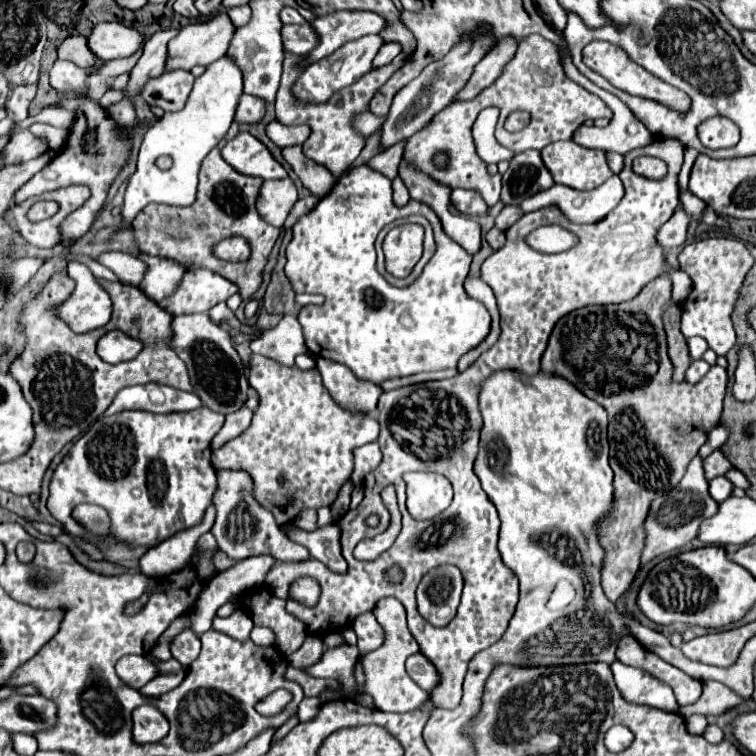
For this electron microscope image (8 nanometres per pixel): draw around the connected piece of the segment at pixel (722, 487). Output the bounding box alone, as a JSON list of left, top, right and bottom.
[708,477,732,503]

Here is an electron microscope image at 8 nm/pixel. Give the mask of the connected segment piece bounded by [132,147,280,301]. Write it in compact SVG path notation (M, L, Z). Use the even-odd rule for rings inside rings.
M214 147L202 161L196 201L190 207L170 207L170 205L156 205L156 203L146 205L136 215L136 221L132 221L134 241L140 251L156 253L160 257L180 261L186 269L206 267L214 273L220 273L222 277L226 277L238 287L240 297L246 301L260 287L262 269L280 235L280 229L268 225L254 207L260 185L262 185L260 177L248 177L236 173L236 169L232 169L232 165L228 165L222 159L220 149ZM232 235L242 235L252 243L252 257L248 261L228 263L212 257L212 247L220 239Z

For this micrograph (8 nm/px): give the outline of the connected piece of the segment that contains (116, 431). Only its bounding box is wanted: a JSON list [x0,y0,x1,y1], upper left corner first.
[48,407,224,547]

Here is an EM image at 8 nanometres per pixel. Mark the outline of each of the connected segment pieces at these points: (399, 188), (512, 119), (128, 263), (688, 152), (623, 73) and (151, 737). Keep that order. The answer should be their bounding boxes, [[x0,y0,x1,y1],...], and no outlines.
[[392,177,410,207],[504,111,530,131],[96,251,146,285],[678,149,698,189],[582,41,690,111],[132,705,168,743]]

